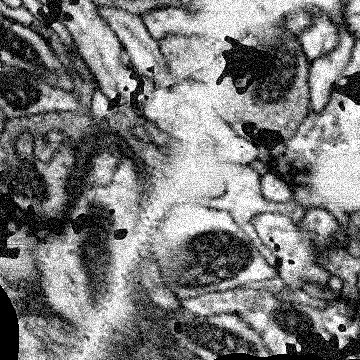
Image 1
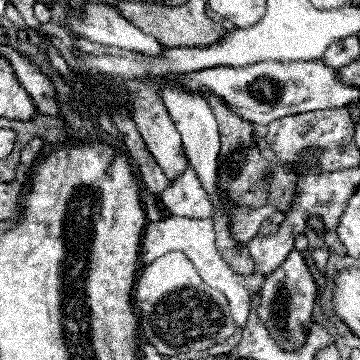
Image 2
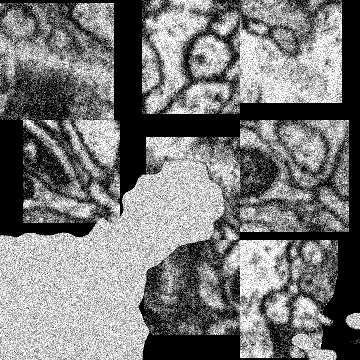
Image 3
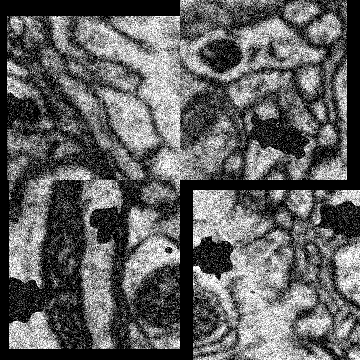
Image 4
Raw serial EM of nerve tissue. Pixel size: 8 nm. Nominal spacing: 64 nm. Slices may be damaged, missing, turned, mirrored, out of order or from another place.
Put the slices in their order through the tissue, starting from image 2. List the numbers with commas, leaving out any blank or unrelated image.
2, 4, 1, 3

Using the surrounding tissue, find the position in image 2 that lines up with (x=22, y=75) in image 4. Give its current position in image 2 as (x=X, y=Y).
(x=43, y=63)

